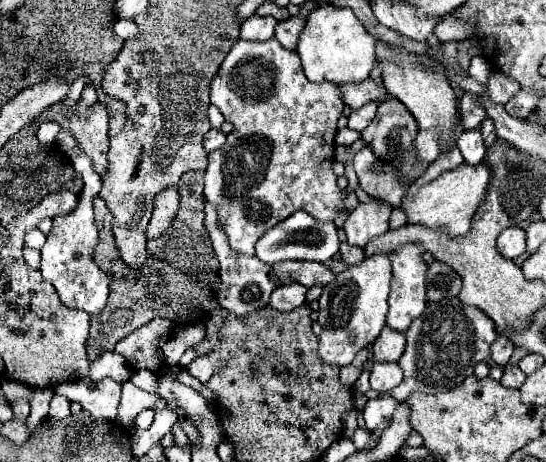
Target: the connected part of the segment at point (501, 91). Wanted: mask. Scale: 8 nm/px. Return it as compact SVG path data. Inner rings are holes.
M492 72L488 78L488 94L494 102L506 104L514 94L518 94L518 90L520 90L520 84L500 72Z

